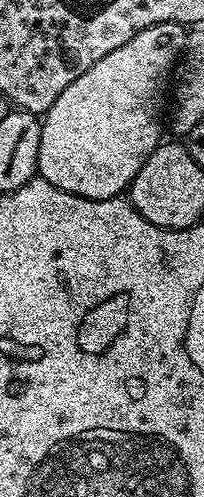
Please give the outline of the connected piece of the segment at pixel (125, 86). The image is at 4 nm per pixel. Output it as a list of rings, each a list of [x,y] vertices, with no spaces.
[[[156,23],[152,27],[132,35],[132,39],[128,39],[128,43],[124,43],[124,47],[116,47],[116,51],[108,51],[108,55],[104,55],[104,59],[100,59],[100,63],[92,63],[92,67],[88,67],[88,71],[84,71],[84,75],[80,75],[80,79],[76,79],[76,83],[72,83],[66,88],[60,94],[60,99],[56,99],[56,103],[52,103],[52,107],[48,107],[48,111],[41,118],[42,130],[40,131],[37,176],[44,178],[48,183],[52,183],[52,187],[60,187],[60,191],[68,191],[72,195],[93,201],[112,199],[125,194],[129,190],[130,184],[136,179],[140,167],[144,167],[148,155],[152,155],[154,148],[163,140],[164,109],[162,113],[162,100],[165,97],[167,100],[172,74],[181,58],[182,48],[186,46],[186,34],[187,30],[176,23]]]

